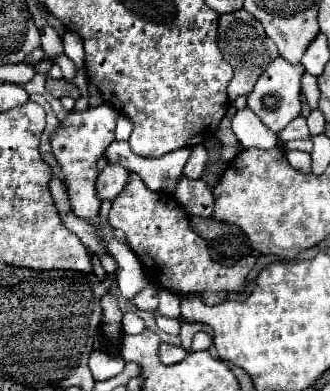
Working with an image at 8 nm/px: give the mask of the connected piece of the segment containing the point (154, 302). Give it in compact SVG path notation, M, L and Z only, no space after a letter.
M148 285L144 291L140 291L140 295L136 297L134 303L142 311L156 311L156 307L158 307L158 291L152 285Z

